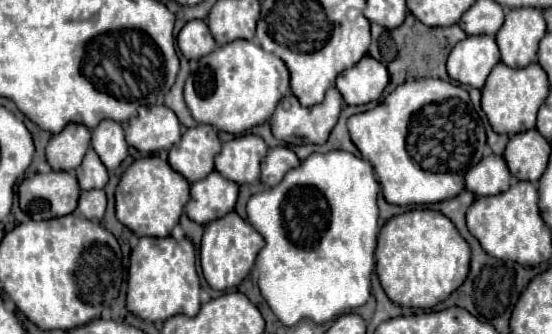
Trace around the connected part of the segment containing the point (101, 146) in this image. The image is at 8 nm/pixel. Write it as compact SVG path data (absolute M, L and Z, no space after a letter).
M103 119L95 129L91 137L91 147L103 161L103 165L113 171L121 165L121 161L127 157L127 141L123 127L111 119Z

